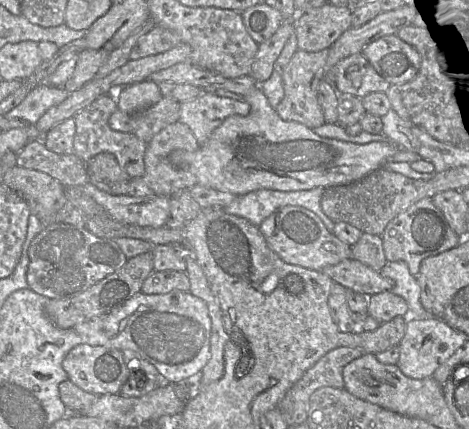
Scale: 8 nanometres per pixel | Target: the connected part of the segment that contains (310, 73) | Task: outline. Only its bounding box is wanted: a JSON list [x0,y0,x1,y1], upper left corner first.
[275,49,328,129]

